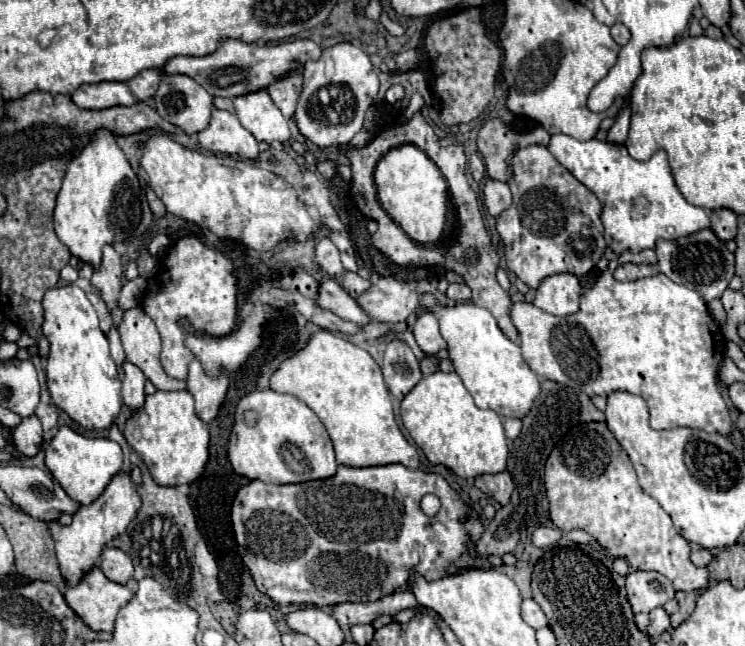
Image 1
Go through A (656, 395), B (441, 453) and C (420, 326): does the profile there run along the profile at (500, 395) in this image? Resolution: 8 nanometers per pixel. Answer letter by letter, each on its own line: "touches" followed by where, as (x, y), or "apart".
A: touches (528, 364)
B: touches (472, 396)
C: touches (439, 327)

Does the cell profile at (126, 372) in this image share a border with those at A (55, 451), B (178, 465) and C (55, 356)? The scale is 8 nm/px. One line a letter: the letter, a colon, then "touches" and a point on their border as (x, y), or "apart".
A: apart
B: touches (141, 405)
C: touches (120, 386)

